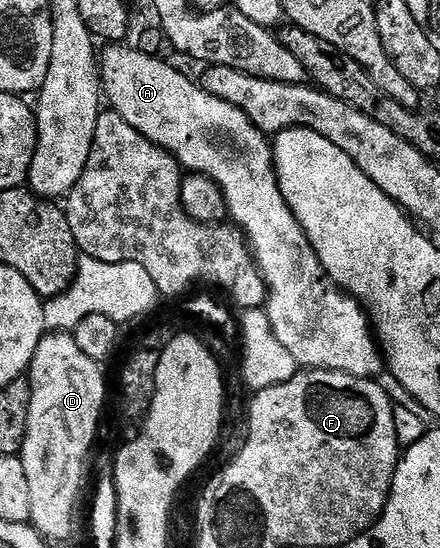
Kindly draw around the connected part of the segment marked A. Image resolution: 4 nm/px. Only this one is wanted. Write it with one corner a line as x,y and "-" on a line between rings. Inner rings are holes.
112,42
107,45
108,48
99,53
98,67
100,69
100,83
102,85
103,95
110,103
111,111
116,112
122,117
127,124
134,126
134,130
138,130
150,142
154,142
160,148
166,149
168,153
181,166
181,169
188,172
200,172
204,176
209,176
211,180
215,180
219,184
222,194
224,195
224,207
227,215
230,217
231,223
239,228
244,234
244,239
248,242
251,255
254,257
254,263
258,271
262,274
264,284
268,288
268,299
266,301
266,311
268,321
274,330
274,334
278,338
278,342
282,342
282,346
286,346
286,350
290,350
290,354
297,362
301,369
311,370
321,368
322,370
338,370
346,374
354,374
355,376
366,376
376,378
382,372
382,353
378,347
378,341
374,335
374,329
368,319
368,313
364,311
360,301
355,300
347,292
336,287
329,280
328,275
324,273
322,262
318,258
318,254
314,250
314,246
310,246
310,242
306,238
306,234
302,230
302,226
298,222
298,218
294,218
294,214
290,210
290,206
286,206
286,198
282,198
282,190
278,186
278,178
276,177
276,167
274,166
274,158
272,157
272,140
258,126
254,126
254,122
250,122
250,118
246,118
246,114
242,110
238,110
238,106
230,106
230,102
222,102
222,98
214,98
214,94
210,94
199,83
196,84
184,72
179,72
172,64
167,64
164,58
160,56
151,56
145,52
141,52
139,47
132,46
127,48
127,43

